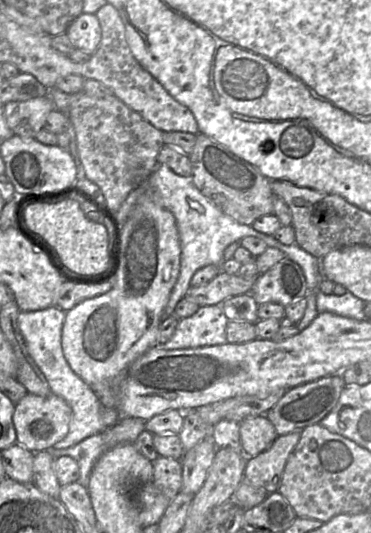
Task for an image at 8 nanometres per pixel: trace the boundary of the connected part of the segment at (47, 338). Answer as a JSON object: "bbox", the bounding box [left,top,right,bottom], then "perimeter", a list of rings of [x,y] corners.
{"bbox":[18,306,120,449],"perimeter":[[[51,306],[37,311],[19,311],[18,326],[25,340],[27,351],[47,380],[51,392],[63,398],[72,409],[69,431],[54,447],[66,449],[82,440],[101,433],[120,420],[118,409],[106,409],[90,387],[71,369],[64,357],[61,335],[66,312]]]}

